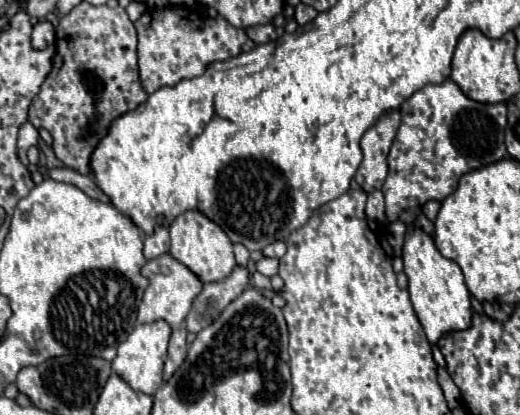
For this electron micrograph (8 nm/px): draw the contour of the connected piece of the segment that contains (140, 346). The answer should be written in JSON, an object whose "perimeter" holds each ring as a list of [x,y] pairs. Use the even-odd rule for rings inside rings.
{"perimeter":[[[167,321],[137,325],[133,333],[117,347],[117,357],[113,359],[113,371],[121,379],[125,379],[135,391],[153,395],[157,387],[163,385],[163,363],[167,359],[169,339],[171,339],[171,327]]]}

